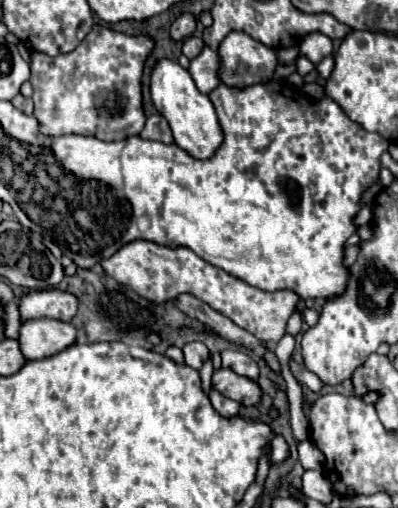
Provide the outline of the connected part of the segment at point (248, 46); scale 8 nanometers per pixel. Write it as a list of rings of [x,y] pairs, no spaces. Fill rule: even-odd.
[[[230,33],[218,47],[220,67],[218,79],[228,87],[244,89],[246,85],[256,85],[270,81],[276,67],[276,51],[254,41],[246,33]]]

